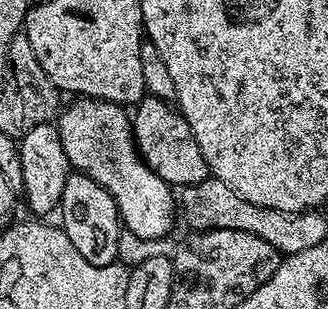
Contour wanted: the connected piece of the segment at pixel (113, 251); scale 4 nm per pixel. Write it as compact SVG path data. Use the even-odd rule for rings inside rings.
M78 170L72 171L67 178L64 192L61 194L58 207L63 210L61 227L63 233L73 242L77 254L93 266L114 264L119 256L119 228L121 217L115 198L100 186L92 176Z

